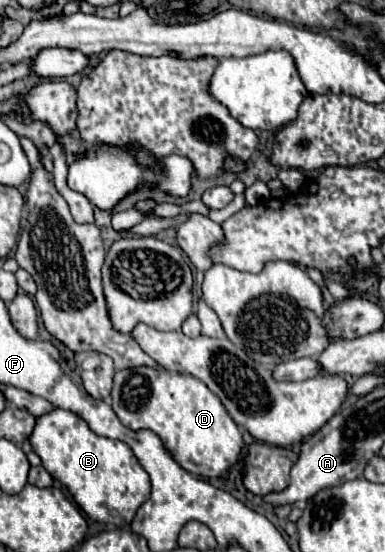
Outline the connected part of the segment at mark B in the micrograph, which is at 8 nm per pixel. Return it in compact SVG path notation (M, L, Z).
M52 409L36 417L30 445L42 459L46 471L68 487L80 509L94 521L126 527L138 507L150 497L148 473L142 469L132 449L122 441L96 435L78 413Z

